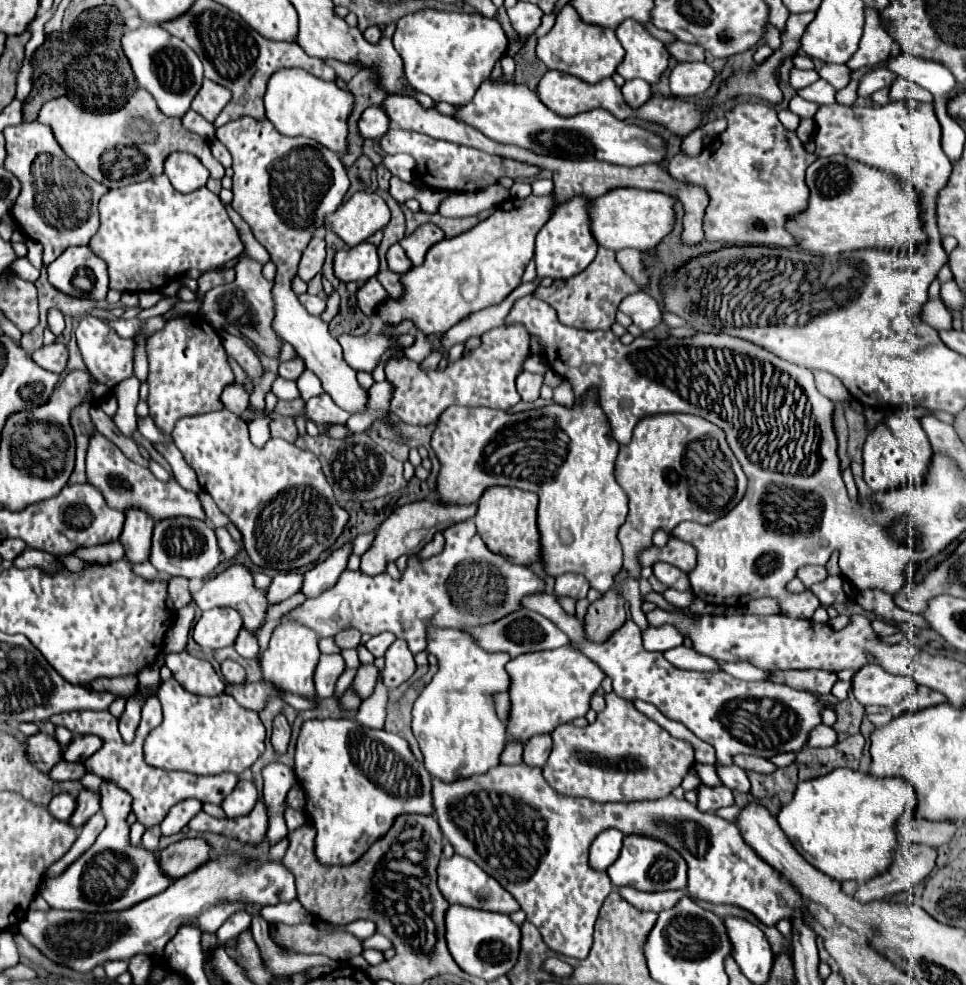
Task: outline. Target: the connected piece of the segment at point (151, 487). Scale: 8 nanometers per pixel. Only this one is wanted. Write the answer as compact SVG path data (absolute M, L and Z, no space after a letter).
M93 431L91 439L89 439L85 463L87 463L87 467L85 467L87 483L97 487L103 493L109 507L113 507L113 509L119 509L119 511L145 509L153 517L155 523L169 519L169 517L191 517L191 519L203 519L203 521L207 519L203 505L195 493L181 489L181 485L177 485L177 481L173 481L173 477L169 481L159 481L157 477L153 477L153 473L149 469L143 469L137 463L133 463L131 459L127 459L123 455L123 451L99 431Z

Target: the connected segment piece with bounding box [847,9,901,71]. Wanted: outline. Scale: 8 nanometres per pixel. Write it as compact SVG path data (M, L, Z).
M865 9L863 39L861 39L861 45L859 45L855 57L851 57L847 61L847 67L851 71L855 71L865 65L875 65L883 59L889 59L891 53L897 57L897 55L901 55L901 49L897 49L895 41L885 33L883 25L879 23L879 15L871 9Z

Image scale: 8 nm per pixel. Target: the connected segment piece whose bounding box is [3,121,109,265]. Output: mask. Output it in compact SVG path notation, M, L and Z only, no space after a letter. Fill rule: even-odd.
M37 121L3 129L7 141L5 169L21 181L21 193L13 203L11 217L19 231L43 245L43 261L53 263L65 249L87 245L99 229L97 203L109 189L87 177L57 145L51 129Z

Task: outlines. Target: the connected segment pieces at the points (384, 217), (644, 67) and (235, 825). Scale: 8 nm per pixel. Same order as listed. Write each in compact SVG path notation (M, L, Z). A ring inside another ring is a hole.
M357 191L337 213L327 217L333 231L349 245L355 247L371 237L375 231L383 231L391 219L387 203L377 193Z
M631 19L623 21L615 33L625 47L625 57L617 67L617 73L627 81L639 77L647 83L657 83L669 65L669 53L665 45L655 39L641 23Z
M259 801L251 815L241 819L215 819L201 811L197 817L189 821L189 829L199 833L217 833L225 835L229 839L237 839L241 843L261 845L265 841L267 829L269 829L269 807L265 801Z

